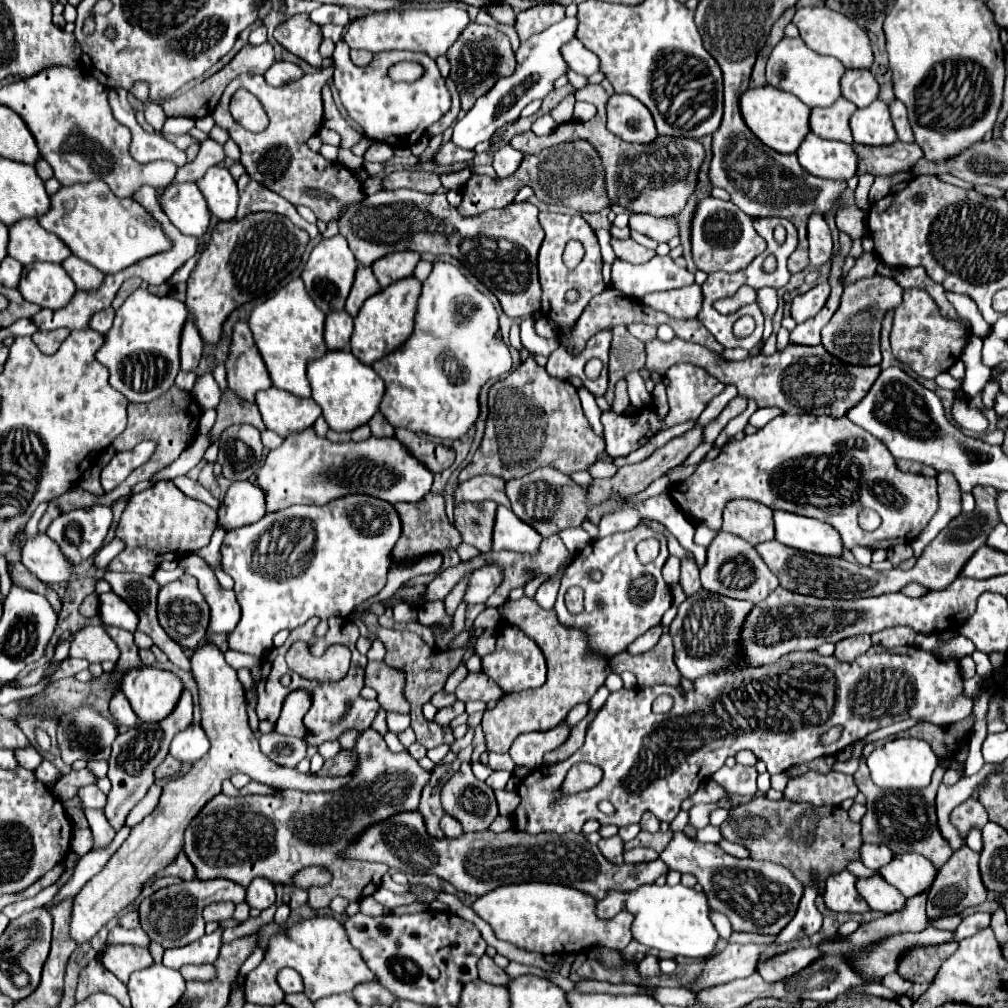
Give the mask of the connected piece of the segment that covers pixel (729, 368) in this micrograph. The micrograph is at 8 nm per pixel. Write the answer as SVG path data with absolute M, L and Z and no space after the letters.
M675 338L665 344L661 340L653 340L645 344L647 350L647 370L663 376L667 368L679 362L689 362L704 368L709 374L723 382L735 384L739 396L747 402L755 400L757 406L775 406L785 410L787 414L827 414L827 416L845 416L847 410L857 406L861 398L871 390L871 384L877 380L881 366L849 366L839 358L829 356L823 346L797 346L787 344L785 350L773 356L753 356L743 362L723 360L719 354L709 352L701 344L691 344Z

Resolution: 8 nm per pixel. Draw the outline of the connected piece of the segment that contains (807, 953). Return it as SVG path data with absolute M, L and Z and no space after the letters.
M793 948L781 956L775 956L763 964L759 964L757 972L763 976L765 982L779 982L803 970L819 956L817 948Z

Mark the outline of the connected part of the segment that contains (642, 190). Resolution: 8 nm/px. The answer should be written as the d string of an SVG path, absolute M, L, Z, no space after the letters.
M601 84L577 90L575 98L581 98L585 102L593 102L597 106L597 116L589 122L561 124L547 136L535 136L533 132L523 132L511 140L511 146L523 154L537 154L539 150L555 146L559 142L585 138L595 146L595 150L603 158L607 194L613 200L613 204L625 206L633 212L651 214L651 216L673 216L673 214L681 212L687 198L695 190L697 170L699 170L703 156L705 156L703 146L693 138L671 138L671 136L659 136L657 142L645 144L645 146L627 144L621 138L617 138L615 134L611 134L605 126L607 94Z

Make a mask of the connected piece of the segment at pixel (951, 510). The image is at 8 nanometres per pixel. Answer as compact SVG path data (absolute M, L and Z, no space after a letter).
M939 472L939 474L937 474L937 488L939 488L939 510L937 510L937 514L931 518L929 526L925 526L925 530L911 542L911 548L913 548L915 556L919 556L919 554L923 552L923 548L925 548L953 518L957 518L957 514L961 514L961 490L959 490L957 480L953 478L953 474Z

